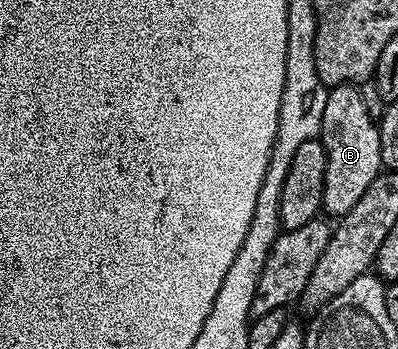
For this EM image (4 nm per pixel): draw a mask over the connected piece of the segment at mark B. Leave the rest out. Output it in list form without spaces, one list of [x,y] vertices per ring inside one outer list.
[[[343,83],[340,87],[333,87],[329,90],[328,96],[326,97],[326,110],[322,112],[322,125],[320,126],[319,141],[322,146],[326,149],[326,181],[324,182],[324,188],[322,189],[322,211],[325,216],[339,217],[350,213],[350,209],[354,209],[354,204],[362,198],[362,193],[366,193],[366,189],[370,189],[370,185],[376,179],[377,175],[381,174],[382,171],[382,149],[380,148],[380,128],[374,122],[374,115],[368,112],[368,103],[360,96],[361,88],[359,86]]]

